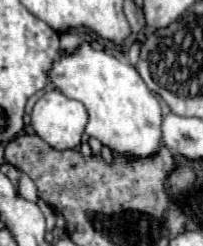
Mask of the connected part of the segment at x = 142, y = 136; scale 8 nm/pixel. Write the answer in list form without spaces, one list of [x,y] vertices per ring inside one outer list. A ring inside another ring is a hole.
[[[81,43],[75,53],[63,55],[49,71],[51,83],[69,99],[85,105],[89,123],[85,133],[99,139],[105,147],[121,157],[151,157],[161,149],[161,107],[133,65],[121,63],[105,51],[95,51],[89,43]]]

